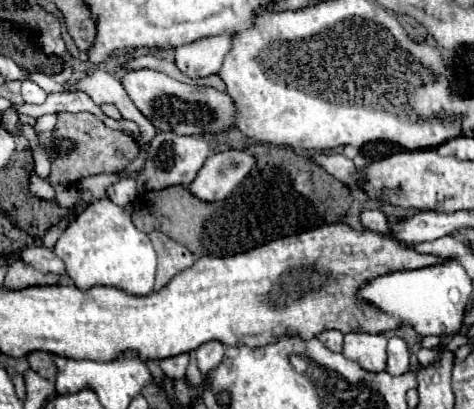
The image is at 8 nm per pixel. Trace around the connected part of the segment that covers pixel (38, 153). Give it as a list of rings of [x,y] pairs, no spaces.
[[[26,123],[22,125],[22,135],[28,139],[28,149],[32,151],[36,173],[46,179],[48,173],[50,173],[50,157],[48,157],[48,153],[44,151],[44,145],[38,141],[38,135],[36,135],[34,127],[30,127],[30,125],[26,125]]]

